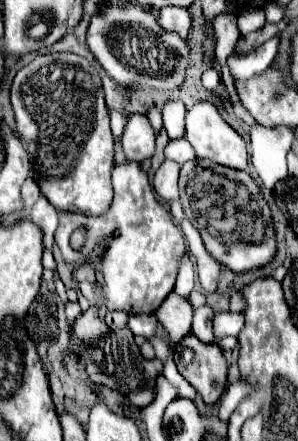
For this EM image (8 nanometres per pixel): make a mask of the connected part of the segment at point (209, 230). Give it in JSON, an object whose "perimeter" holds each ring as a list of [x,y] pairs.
{"perimeter":[[[210,159],[188,161],[180,169],[180,203],[190,223],[200,231],[202,241],[206,249],[210,251],[210,255],[216,261],[220,261],[224,267],[228,267],[230,271],[238,271],[238,273],[252,271],[252,269],[268,265],[274,259],[276,233],[274,233],[272,217],[270,217],[270,207],[264,201],[258,185],[246,171],[222,167]]]}

